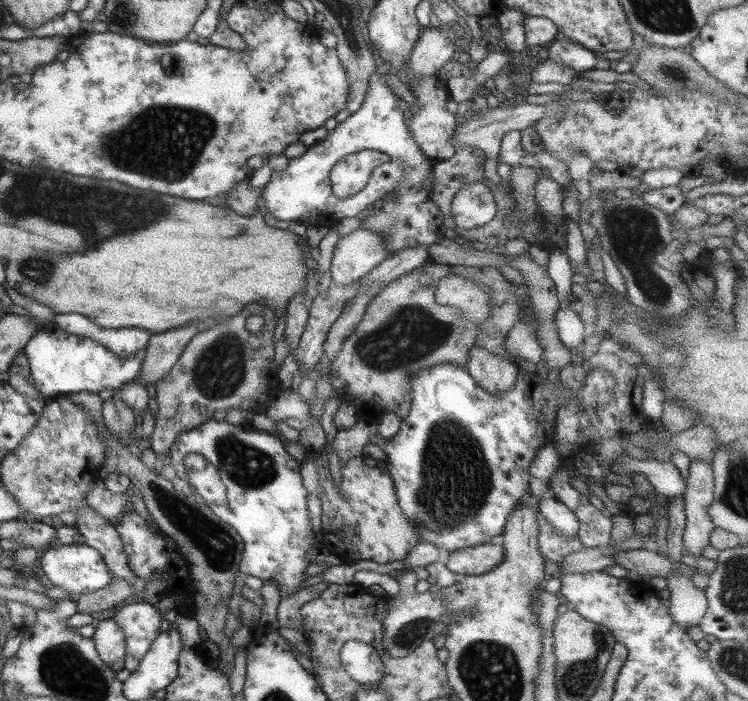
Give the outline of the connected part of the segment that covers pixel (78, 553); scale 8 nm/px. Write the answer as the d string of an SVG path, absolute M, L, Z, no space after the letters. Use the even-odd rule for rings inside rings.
M83 542L81 544L62 545L59 548L50 548L43 554L40 560L41 570L50 581L50 585L59 586L67 592L69 597L76 598L79 594L95 592L112 581L112 574L105 566L99 552L89 548Z

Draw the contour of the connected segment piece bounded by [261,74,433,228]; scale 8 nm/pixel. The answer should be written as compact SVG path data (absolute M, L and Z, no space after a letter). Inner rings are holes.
M373 74L368 79L367 90L363 102L359 108L352 112L344 122L338 122L334 129L327 132L327 136L317 141L312 147L305 148L303 155L297 158L292 158L283 172L273 172L269 181L262 187L261 197L264 200L264 205L269 212L269 217L272 220L295 220L302 222L305 226L326 226L332 228L338 223L338 220L343 218L354 217L358 212L361 212L368 204L379 201L385 194L392 192L394 188L400 184L402 174L406 168L410 166L419 166L420 164L432 165L432 160L419 150L419 146L415 144L415 140L411 138L410 130L407 128L405 116L399 109L399 97L395 95L389 86L385 84L383 75ZM359 151L376 151L381 152L389 157L389 162L380 164L372 168L370 173L366 173L365 182L356 189L353 196L339 199L331 190L330 180L328 179L329 170L339 158Z

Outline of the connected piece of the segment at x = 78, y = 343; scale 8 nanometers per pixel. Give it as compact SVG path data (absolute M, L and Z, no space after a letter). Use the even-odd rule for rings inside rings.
M53 324L45 330L36 331L23 348L30 370L30 382L39 394L52 397L73 392L97 394L106 388L117 392L138 375L143 350L129 358L115 358L102 344L51 326Z

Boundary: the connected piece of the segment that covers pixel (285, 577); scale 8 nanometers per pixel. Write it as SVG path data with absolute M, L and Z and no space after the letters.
M211 419L191 430L181 431L175 437L173 444L168 448L165 460L175 469L175 476L179 480L188 483L186 470L182 460L186 454L195 453L207 459L219 473L221 483L225 488L227 506L207 504L212 514L224 524L231 526L243 542L241 561L238 572L255 576L261 582L274 580L277 582L277 590L281 596L295 594L305 579L304 572L307 566L307 550L313 547L314 538L311 535L309 524L309 512L307 512L307 492L302 486L300 467L293 461L283 448L279 437L271 432L257 430L247 432L237 425L229 424L225 420L215 421Z

